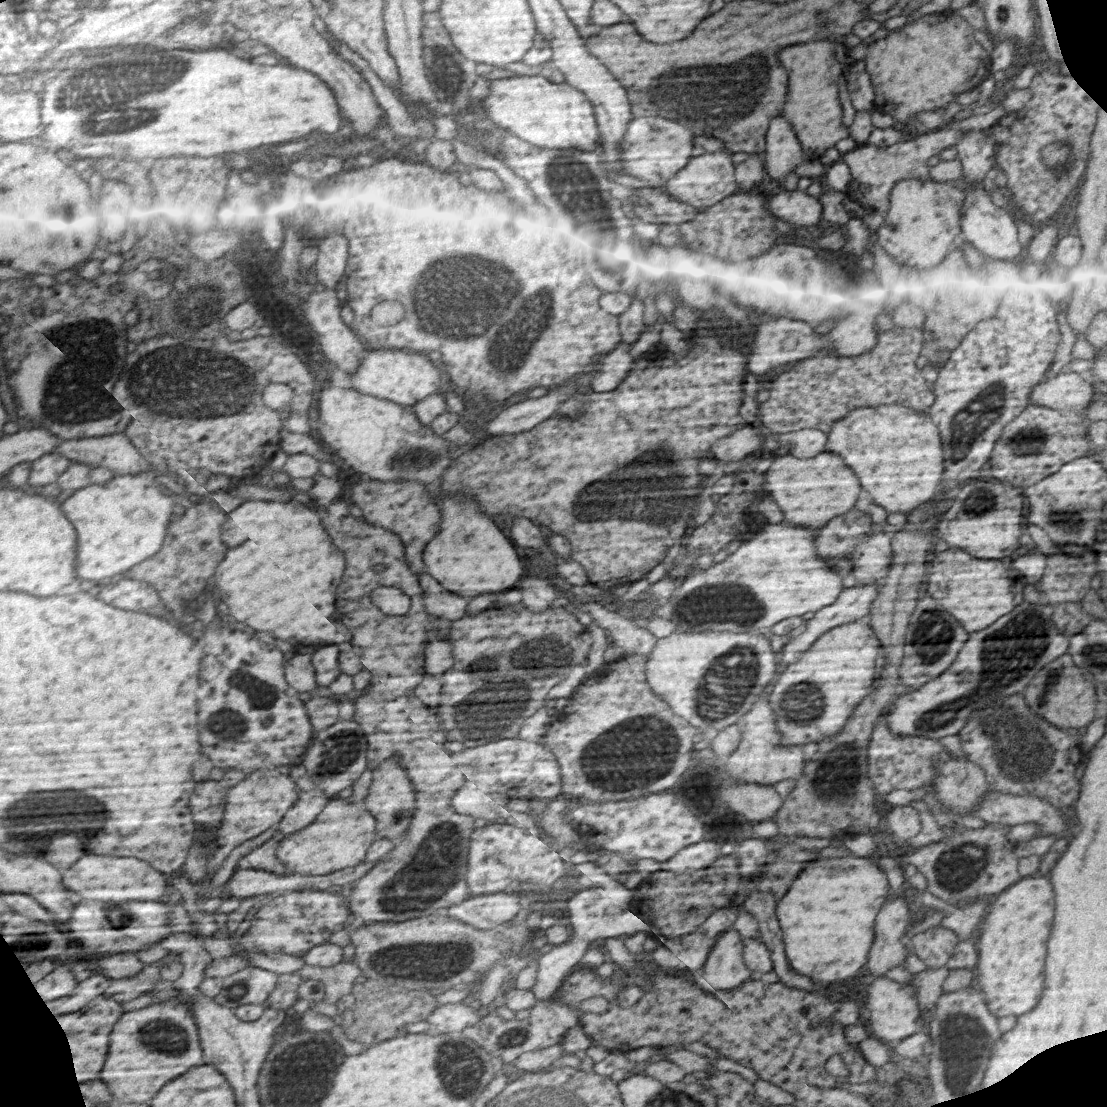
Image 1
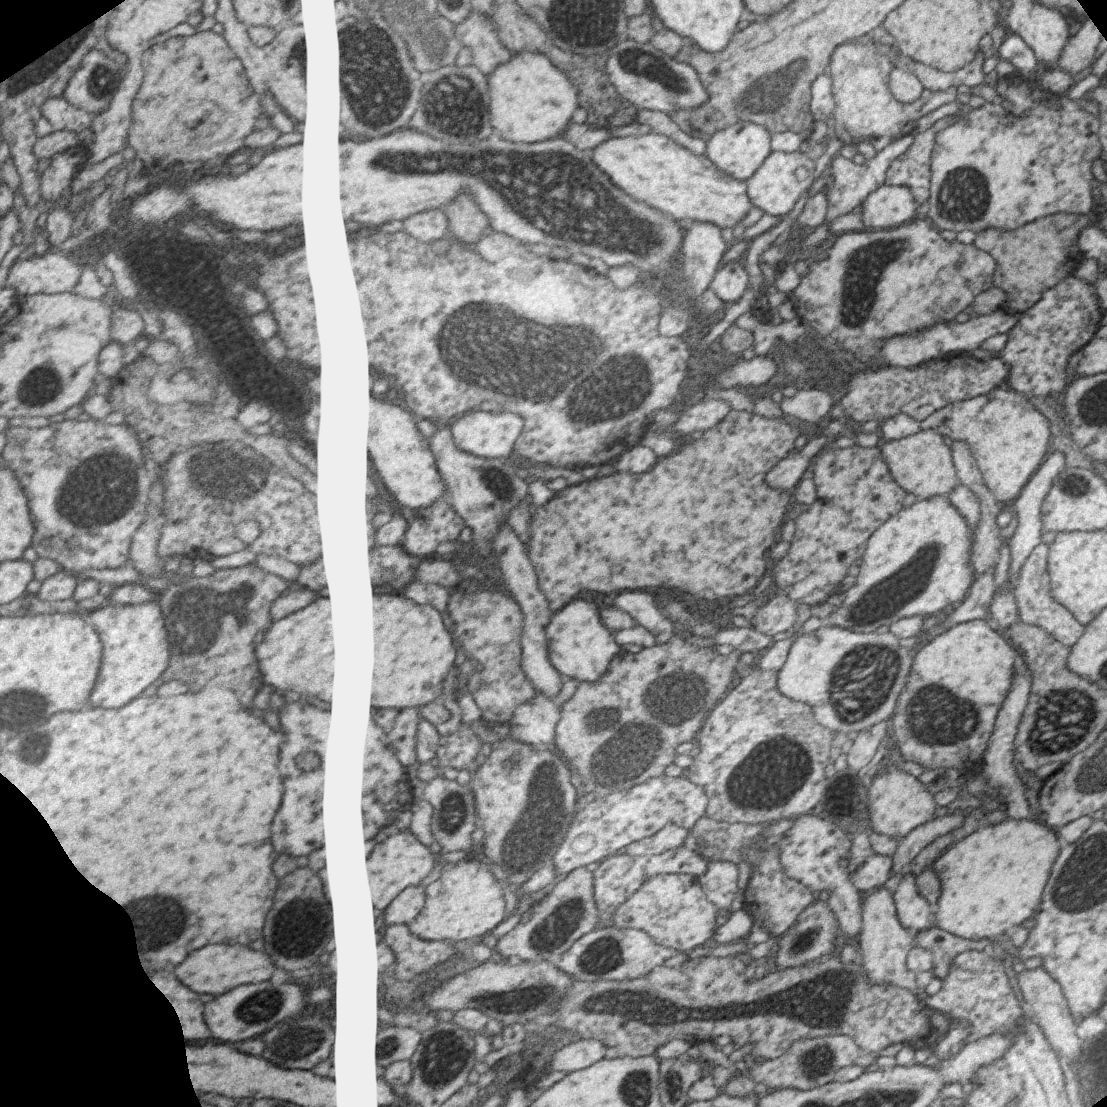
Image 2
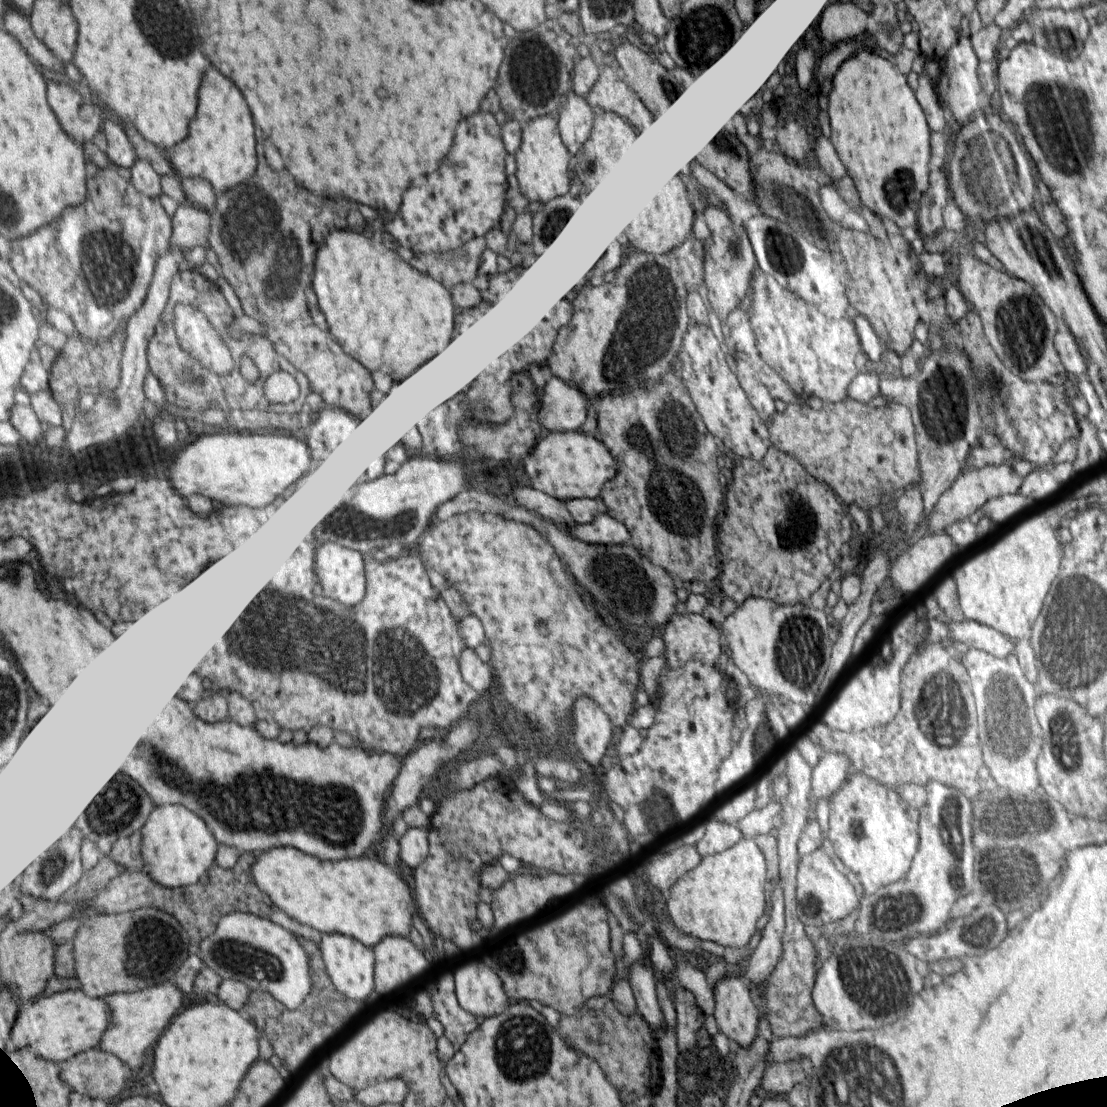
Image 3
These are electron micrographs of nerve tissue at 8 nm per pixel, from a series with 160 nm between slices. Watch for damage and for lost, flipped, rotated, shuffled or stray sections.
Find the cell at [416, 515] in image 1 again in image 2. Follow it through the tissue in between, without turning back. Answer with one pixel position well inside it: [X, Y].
[701, 519]

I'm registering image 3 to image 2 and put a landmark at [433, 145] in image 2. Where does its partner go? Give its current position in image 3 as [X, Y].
[132, 764]

